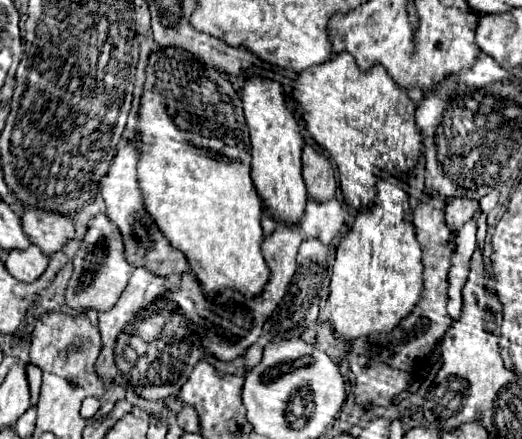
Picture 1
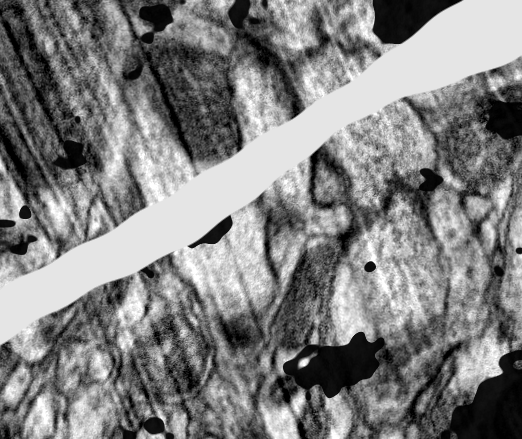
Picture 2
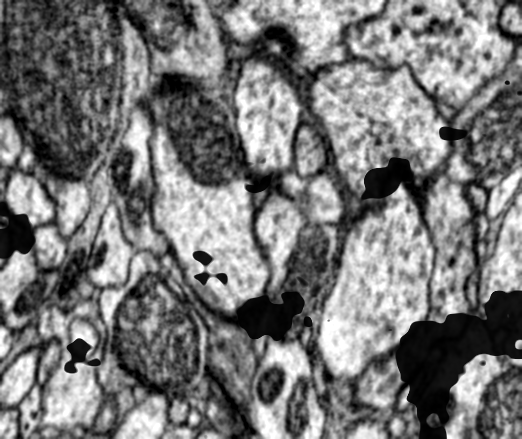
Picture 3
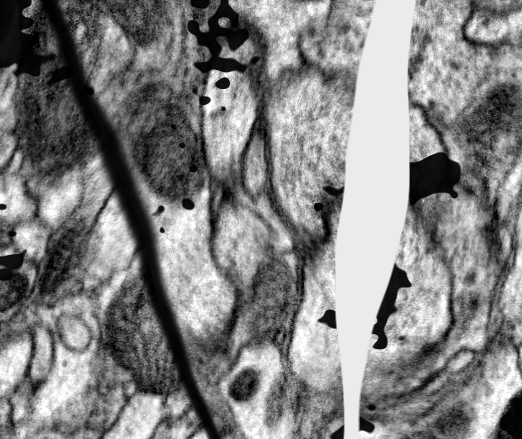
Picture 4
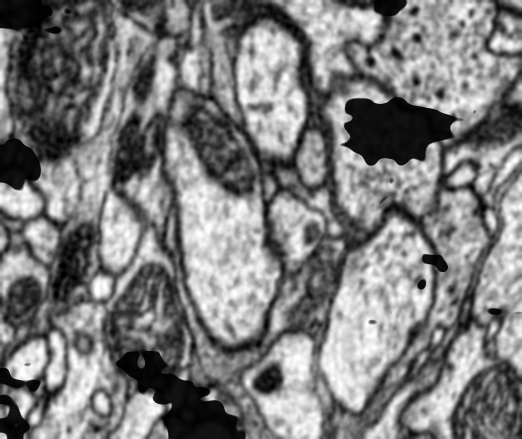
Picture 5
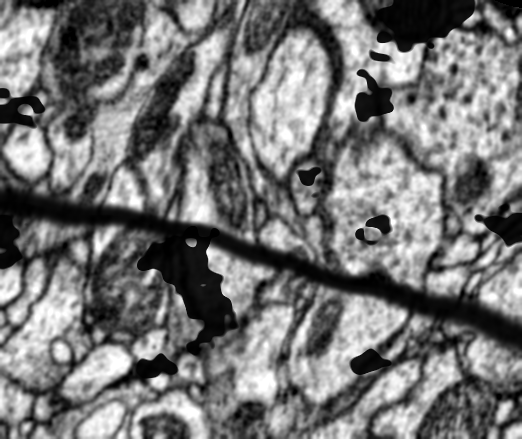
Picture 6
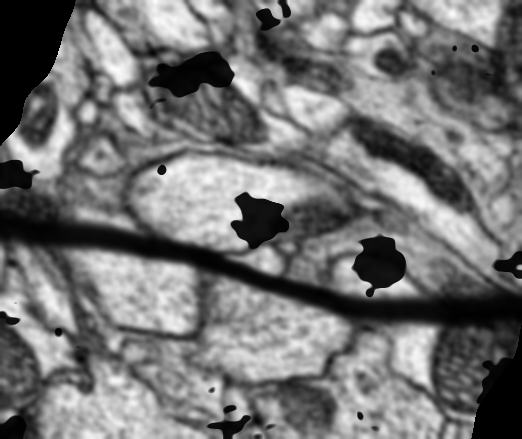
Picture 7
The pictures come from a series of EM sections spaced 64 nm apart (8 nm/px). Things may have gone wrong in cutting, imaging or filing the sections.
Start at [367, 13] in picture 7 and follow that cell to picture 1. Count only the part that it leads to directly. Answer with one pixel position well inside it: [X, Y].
[1, 224]

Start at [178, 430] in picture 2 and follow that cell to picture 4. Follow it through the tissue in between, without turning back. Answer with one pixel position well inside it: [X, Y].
[176, 405]

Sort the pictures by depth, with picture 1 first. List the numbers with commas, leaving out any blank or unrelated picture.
1, 2, 3, 4, 5, 6, 7

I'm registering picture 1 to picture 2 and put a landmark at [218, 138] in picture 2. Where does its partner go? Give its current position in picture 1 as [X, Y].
[232, 149]

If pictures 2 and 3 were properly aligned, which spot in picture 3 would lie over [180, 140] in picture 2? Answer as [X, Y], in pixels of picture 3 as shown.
[191, 167]

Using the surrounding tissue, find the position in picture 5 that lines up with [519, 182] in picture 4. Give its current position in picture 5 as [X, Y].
[505, 181]

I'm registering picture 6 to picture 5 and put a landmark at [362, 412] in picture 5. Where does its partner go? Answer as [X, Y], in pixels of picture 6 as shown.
[327, 396]

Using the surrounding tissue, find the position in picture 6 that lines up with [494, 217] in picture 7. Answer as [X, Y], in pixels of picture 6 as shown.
[200, 15]

